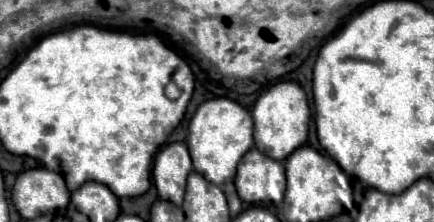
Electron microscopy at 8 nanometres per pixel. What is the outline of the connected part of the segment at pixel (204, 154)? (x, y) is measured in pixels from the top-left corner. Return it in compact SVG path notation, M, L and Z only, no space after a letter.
M230 98L206 100L198 106L196 114L188 126L188 150L198 174L204 174L208 182L222 184L236 174L240 158L254 146L252 138L252 116L246 108L236 104Z

